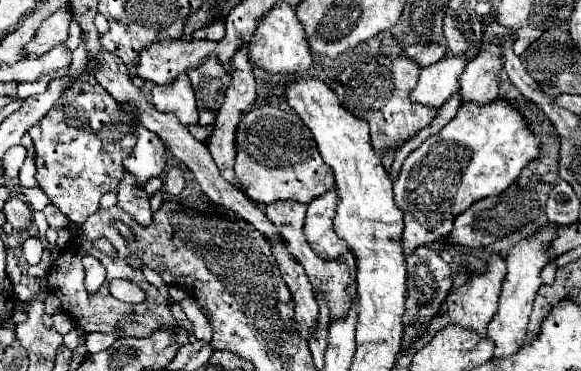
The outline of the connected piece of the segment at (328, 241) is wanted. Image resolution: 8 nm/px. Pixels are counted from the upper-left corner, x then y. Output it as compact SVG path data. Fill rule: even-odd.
M330 190L310 202L306 212L306 242L310 242L310 248L322 260L336 260L342 250L348 250L346 242L342 242L332 228L336 204L338 194L336 190Z

